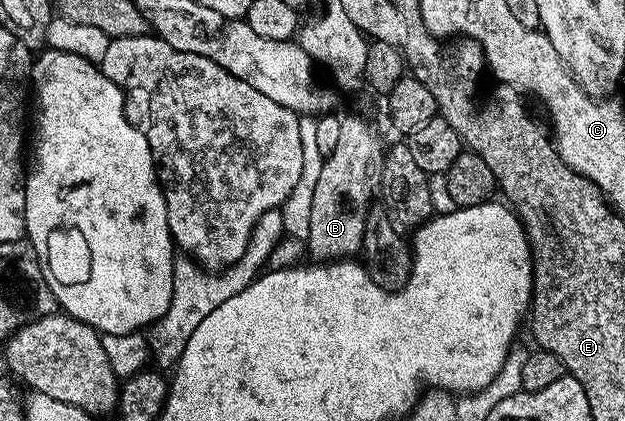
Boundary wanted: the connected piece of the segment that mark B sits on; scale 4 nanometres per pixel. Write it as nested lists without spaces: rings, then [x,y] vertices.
[[[357,115],[344,116],[339,125],[339,138],[335,149],[324,156],[319,181],[316,182],[315,193],[312,194],[310,237],[307,240],[307,251],[314,260],[336,261],[356,256],[361,251],[361,238],[365,236],[365,220],[371,214],[369,198],[374,198],[375,184],[381,177],[381,160],[383,158],[383,143],[377,140],[377,135]]]

